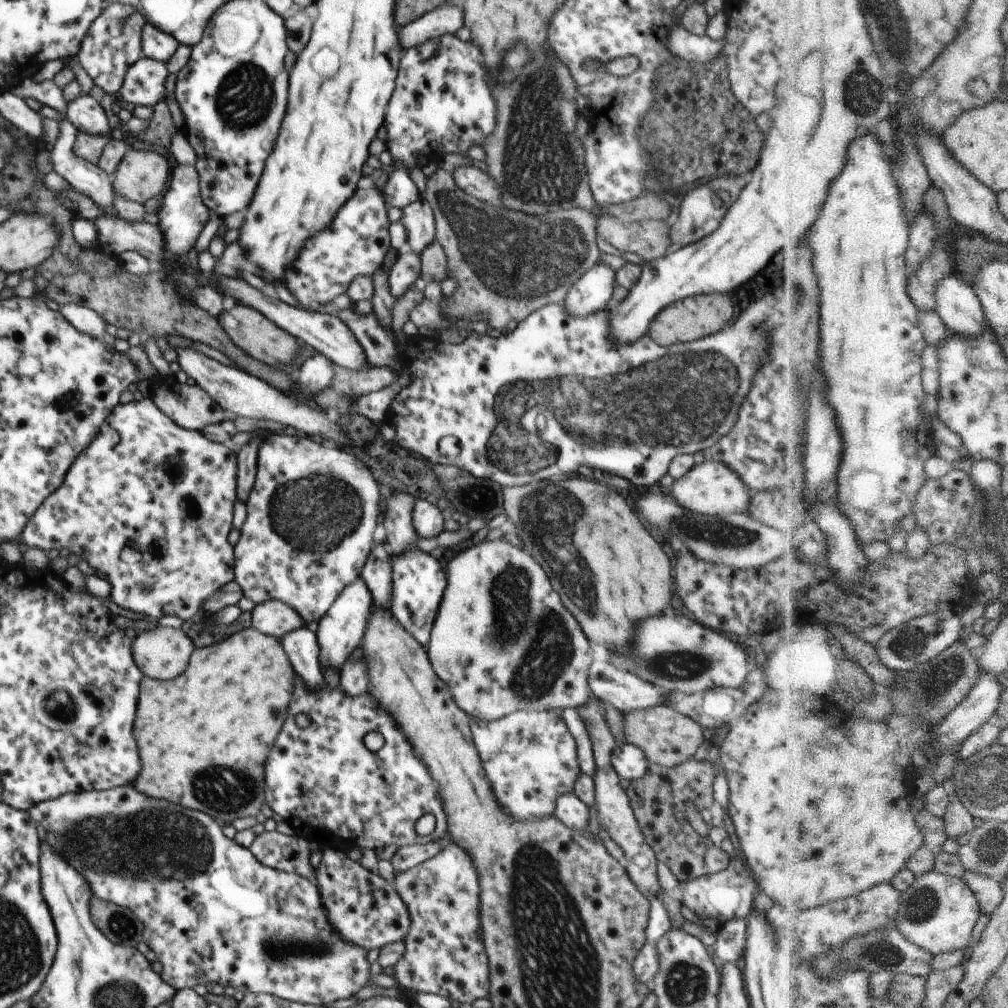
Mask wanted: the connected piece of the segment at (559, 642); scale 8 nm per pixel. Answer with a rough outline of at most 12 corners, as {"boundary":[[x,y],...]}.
{"boundary":[[528,550],[447,565],[426,649],[490,722],[579,709],[592,649]]}

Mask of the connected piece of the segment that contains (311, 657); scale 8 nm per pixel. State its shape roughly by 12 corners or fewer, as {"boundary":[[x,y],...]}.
{"boundary":[[307,626],[281,638],[309,691],[325,688],[316,633]]}

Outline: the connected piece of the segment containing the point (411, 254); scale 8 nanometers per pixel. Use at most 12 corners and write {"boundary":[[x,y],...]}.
{"boundary":[[398,251],[389,291],[399,299],[422,276],[421,258]]}

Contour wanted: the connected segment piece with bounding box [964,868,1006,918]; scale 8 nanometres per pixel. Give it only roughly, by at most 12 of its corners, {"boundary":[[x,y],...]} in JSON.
{"boundary":[[966,868],[983,912],[993,914],[1006,897],[1003,881]]}

